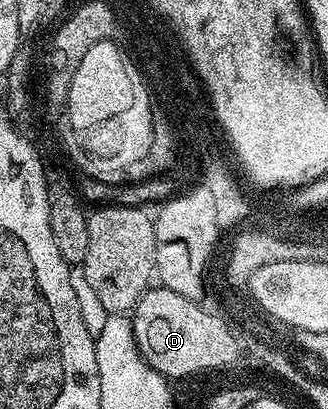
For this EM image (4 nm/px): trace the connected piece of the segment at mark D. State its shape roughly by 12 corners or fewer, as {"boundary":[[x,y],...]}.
{"boundary":[[147,289],[132,313],[151,369],[234,358],[222,322],[189,296]]}

